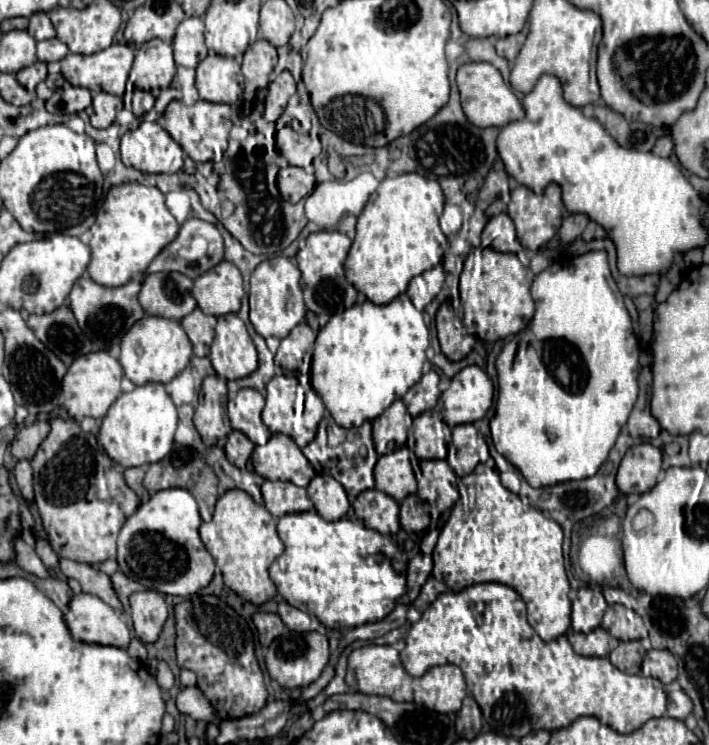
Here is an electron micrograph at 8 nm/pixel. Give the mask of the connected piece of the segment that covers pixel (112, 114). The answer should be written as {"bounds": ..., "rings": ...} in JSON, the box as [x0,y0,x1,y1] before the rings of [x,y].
{"bounds":[90,92,122,128],"rings":[[[100,92],[92,100],[90,124],[94,128],[108,128],[114,122],[118,110],[122,110],[122,98],[108,92]]]}

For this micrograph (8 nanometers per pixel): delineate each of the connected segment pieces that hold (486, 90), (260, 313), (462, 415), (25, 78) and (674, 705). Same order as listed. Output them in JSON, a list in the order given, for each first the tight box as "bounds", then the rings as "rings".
[{"bounds":[456,62,524,128],"rings":[[[486,62],[462,64],[458,68],[458,74],[456,74],[456,84],[460,90],[464,114],[474,126],[480,126],[480,128],[506,126],[508,122],[524,118],[524,108],[522,108],[520,100],[514,96],[512,88],[506,86],[500,72],[492,64],[486,64]]]},{"bounds":[250,256,306,338],"rings":[[[276,256],[260,262],[250,278],[250,322],[262,338],[286,338],[294,326],[298,326],[306,316],[306,306],[300,288],[300,270],[286,258]]]},{"bounds":[442,366,494,426],"rings":[[[478,366],[460,370],[446,392],[442,392],[442,418],[448,426],[470,424],[488,412],[494,398],[494,386],[486,372]]]},{"bounds":[16,62,46,92],"rings":[[[36,62],[32,66],[26,66],[24,70],[20,70],[16,74],[16,80],[28,90],[28,92],[34,92],[36,84],[46,80],[46,64],[44,62]]]},{"bounds":[666,690,692,722],"rings":[[[682,690],[668,692],[668,712],[666,714],[674,720],[684,722],[692,714],[692,700],[688,698],[688,694],[684,694]]]}]

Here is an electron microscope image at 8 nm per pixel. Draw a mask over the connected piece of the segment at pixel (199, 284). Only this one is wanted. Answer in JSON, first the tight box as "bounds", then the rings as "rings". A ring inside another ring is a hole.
{"bounds":[192,260,244,316],"rings":[[[222,260],[212,270],[204,272],[194,280],[192,296],[198,308],[210,316],[224,316],[240,310],[240,300],[244,296],[244,284],[240,270],[232,262]]]}

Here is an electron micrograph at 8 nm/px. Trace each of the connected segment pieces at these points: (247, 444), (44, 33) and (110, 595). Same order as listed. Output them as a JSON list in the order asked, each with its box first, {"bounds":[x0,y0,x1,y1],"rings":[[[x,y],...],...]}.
[{"bounds":[224,432,254,468],"rings":[[[230,432],[228,440],[226,440],[226,446],[224,446],[224,452],[228,456],[228,460],[236,466],[236,468],[246,468],[248,464],[248,458],[254,450],[254,444],[240,432]]]},{"bounds":[28,12,56,42],"rings":[[[40,12],[40,14],[32,14],[30,16],[28,34],[32,34],[38,42],[42,42],[42,40],[48,40],[48,38],[54,38],[56,30],[54,30],[50,18],[44,12]]]},{"bounds":[60,558,124,612],"rings":[[[62,558],[60,570],[66,578],[76,578],[82,584],[82,592],[94,594],[94,596],[102,598],[104,602],[108,602],[114,610],[124,612],[124,606],[122,606],[122,602],[118,600],[118,596],[112,588],[110,576],[102,574],[98,568],[94,568],[90,564],[80,564],[80,562],[72,562],[72,560]]]}]

